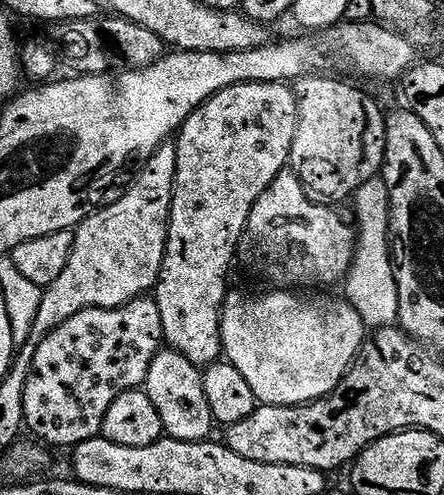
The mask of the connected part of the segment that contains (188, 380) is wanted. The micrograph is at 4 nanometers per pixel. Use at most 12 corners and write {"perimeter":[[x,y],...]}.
{"perimeter":[[161,350],[145,391],[170,439],[203,442],[213,417],[200,369]]}

